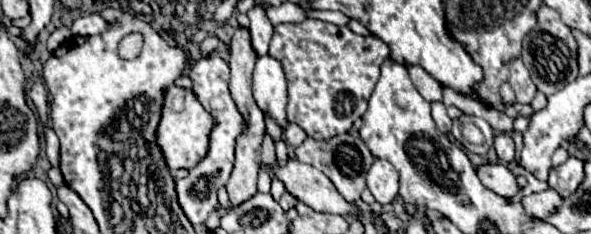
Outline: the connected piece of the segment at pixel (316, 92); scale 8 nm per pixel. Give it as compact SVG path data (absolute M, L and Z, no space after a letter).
M305 19L295 25L275 25L269 55L283 63L289 85L289 123L303 127L309 137L331 139L347 133L365 113L369 95L379 79L379 67L389 55L389 47L373 35L363 37L355 35L349 27Z

